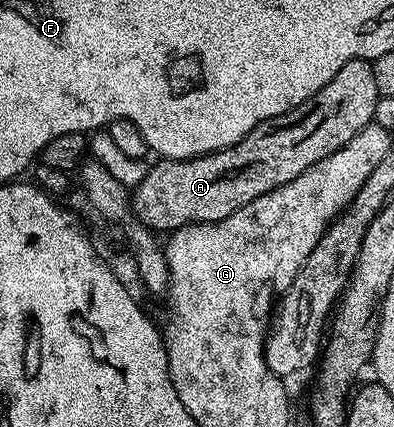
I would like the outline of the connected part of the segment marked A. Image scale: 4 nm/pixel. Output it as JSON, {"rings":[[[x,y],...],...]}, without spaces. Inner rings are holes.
{"rings":[[[367,58],[351,60],[343,64],[343,68],[339,68],[331,84],[315,92],[315,96],[311,96],[294,110],[288,110],[283,116],[259,123],[239,144],[214,154],[204,154],[198,158],[184,158],[183,160],[166,158],[157,160],[157,163],[154,161],[150,165],[147,176],[132,191],[132,213],[137,220],[154,232],[161,232],[161,230],[172,232],[181,226],[189,226],[193,222],[222,222],[224,218],[231,216],[231,212],[295,180],[295,176],[307,172],[311,164],[343,148],[343,144],[347,144],[351,136],[355,136],[361,129],[373,122],[378,97],[372,61]]]}

